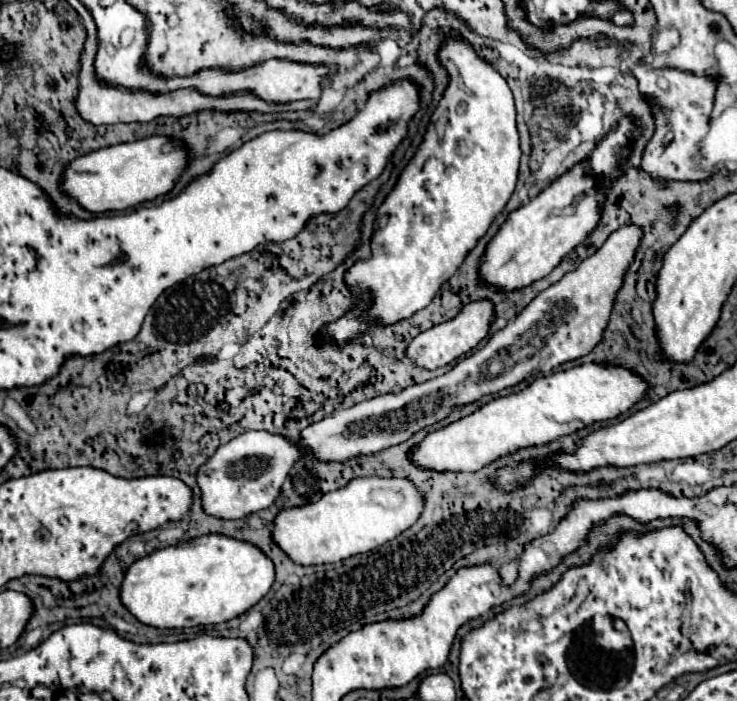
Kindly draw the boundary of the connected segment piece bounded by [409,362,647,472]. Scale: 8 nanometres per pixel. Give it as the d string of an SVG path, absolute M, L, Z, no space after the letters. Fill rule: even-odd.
M585 362L571 370L535 378L527 388L493 398L473 414L429 432L409 450L409 458L421 470L477 472L519 448L545 446L593 422L613 420L633 408L645 396L645 390L647 382L629 368Z

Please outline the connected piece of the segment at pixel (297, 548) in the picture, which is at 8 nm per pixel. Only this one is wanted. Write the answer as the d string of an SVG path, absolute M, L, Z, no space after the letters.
M357 478L345 488L325 494L321 500L277 512L273 522L273 542L301 566L339 562L381 546L409 526L423 512L423 496L405 478Z

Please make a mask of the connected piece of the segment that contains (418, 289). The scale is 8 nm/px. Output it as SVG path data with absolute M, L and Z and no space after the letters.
M459 32L449 34L445 46L439 50L439 60L449 70L451 82L435 114L431 116L427 134L417 154L407 164L393 192L385 198L377 212L379 220L371 242L373 256L369 260L355 262L355 266L347 272L347 284L355 298L355 308L321 330L321 334L333 336L339 344L345 344L355 336L367 344L363 328L367 328L369 316L381 318L383 324L393 324L425 308L435 298L437 290L457 272L465 256L475 248L477 240L489 230L491 222L503 212L515 190L521 150L515 126L513 94L505 78L491 64L479 58L469 42L459 36Z

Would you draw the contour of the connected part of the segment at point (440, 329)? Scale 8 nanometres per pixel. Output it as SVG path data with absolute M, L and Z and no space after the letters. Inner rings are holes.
M489 300L469 302L461 308L461 312L455 318L451 318L443 324L437 324L435 328L429 328L429 330L421 332L419 336L415 336L407 348L407 356L411 356L413 362L421 368L427 368L427 370L441 368L441 366L457 360L457 358L461 358L469 350L473 350L487 336L493 320L495 320L493 302L489 302Z

